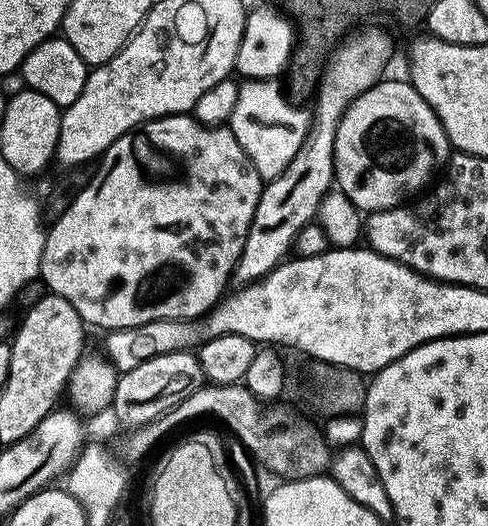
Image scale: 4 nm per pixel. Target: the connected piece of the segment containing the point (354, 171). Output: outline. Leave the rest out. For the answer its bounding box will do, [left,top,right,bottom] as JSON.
[334,80,451,210]

